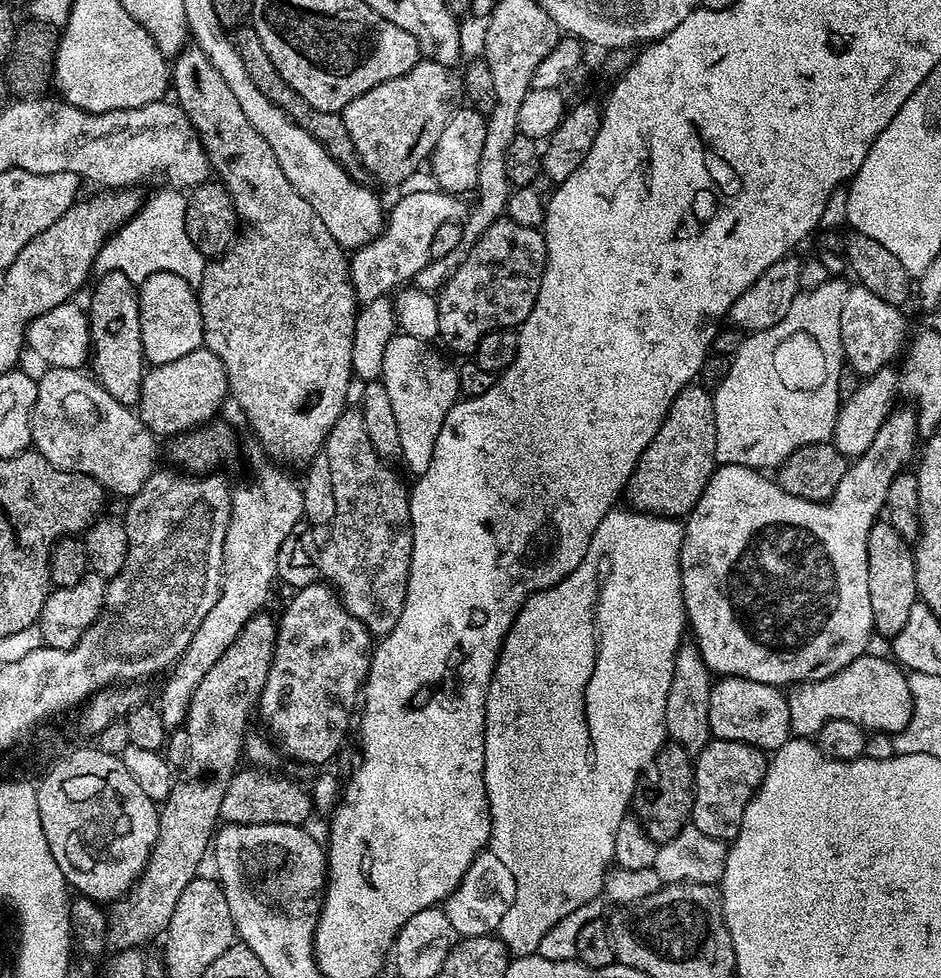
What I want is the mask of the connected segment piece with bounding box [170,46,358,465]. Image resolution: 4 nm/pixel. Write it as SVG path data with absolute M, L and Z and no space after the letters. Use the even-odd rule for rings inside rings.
M185 46L174 57L170 64L170 88L173 93L176 91L175 103L179 104L180 109L186 114L186 118L190 118L194 130L200 135L211 171L215 175L216 172L220 175L217 176L219 183L223 184L230 194L236 207L239 223L242 225L242 235L233 240L232 245L221 256L209 259L204 266L202 282L198 286L202 330L204 331L203 347L218 354L218 358L226 370L231 399L233 401L236 399L236 404L244 411L249 426L256 431L257 438L268 447L268 452L272 455L269 457L275 458L285 465L304 464L307 460L312 460L315 456L317 459L321 455L324 439L328 437L329 430L346 411L347 404L344 403L348 400L348 379L353 379L354 376L352 347L354 346L358 301L356 291L352 288L352 276L348 272L349 253L340 247L334 234L330 234L330 230L326 230L326 222L322 222L322 218L318 218L318 210L314 210L314 206L310 206L310 202L306 202L306 198L302 198L302 194L298 194L298 190L294 190L294 186L290 186L290 178L286 178L286 174L282 174L282 166L278 166L278 158L274 158L274 150L270 150L270 142L266 142L266 138L262 138L262 134L258 134L258 130L254 130L254 126L250 126L250 118L246 118L242 106L238 106L238 98L234 98L230 86L226 86L222 74L218 74L218 70L214 70L210 58L206 58L206 54L202 54L200 48Z

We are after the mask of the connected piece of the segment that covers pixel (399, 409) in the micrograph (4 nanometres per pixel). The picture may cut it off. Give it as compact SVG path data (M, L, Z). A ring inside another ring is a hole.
M398 332L392 336L386 344L386 351L383 355L382 372L380 379L388 392L392 411L400 434L401 450L400 458L404 460L411 475L417 476L426 472L433 457L434 446L437 444L438 433L445 422L446 414L460 398L458 371L455 365L449 362L436 350L431 341Z

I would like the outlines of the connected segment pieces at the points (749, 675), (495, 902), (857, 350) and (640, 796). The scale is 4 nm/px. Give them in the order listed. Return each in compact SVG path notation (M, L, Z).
M912 406L908 408L900 408L891 413L888 419L882 422L882 426L878 430L877 436L874 437L874 442L870 442L870 450L866 450L861 456L855 457L849 463L848 469L845 470L845 474L842 476L842 480L838 483L837 489L834 490L833 496L830 497L825 503L818 501L807 501L806 498L795 497L792 494L788 494L786 490L782 490L775 479L770 478L767 480L763 471L747 468L746 466L738 466L737 464L722 464L717 467L713 472L710 482L706 486L706 490L702 490L702 498L698 498L698 502L694 506L694 510L688 513L686 519L683 521L684 525L684 537L682 538L682 550L680 551L680 589L684 595L684 615L686 617L687 627L690 629L691 639L696 645L696 649L699 650L700 656L706 662L708 671L715 674L717 677L723 678L726 676L741 676L746 678L750 682L762 682L763 684L775 684L777 686L795 686L803 684L806 680L821 680L827 676L833 676L838 670L842 670L846 666L850 666L850 662L854 662L854 658L865 655L869 651L868 639L874 636L874 629L872 626L872 611L870 610L870 574L868 573L868 539L870 538L870 530L875 526L876 521L881 519L884 512L884 503L886 502L886 493L890 491L890 482L894 482L894 478L899 472L905 471L908 459L913 456L917 451L918 442L916 446L916 436L921 435L920 423L916 417L916 409Z
M490 850L477 852L470 868L462 874L462 880L443 901L444 913L450 918L450 926L454 926L457 937L491 936L497 931L505 916L506 910L514 902L516 883L514 874L506 870L506 865Z
M859 286L849 287L846 302L842 302L840 337L844 359L853 373L869 378L893 363L892 359L899 354L908 336L908 324L900 312L903 311L897 305L878 298L878 294L870 294L870 290Z
M668 742L649 762L642 782L636 785L630 812L645 834L659 846L670 842L683 828L689 827L695 797L696 769L693 757L681 744Z

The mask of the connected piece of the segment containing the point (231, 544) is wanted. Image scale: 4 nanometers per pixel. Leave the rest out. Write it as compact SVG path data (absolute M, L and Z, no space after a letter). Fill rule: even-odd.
M268 462L272 464L260 464L256 468L256 480L249 484L238 487L232 493L232 513L230 514L230 526L226 526L226 542L224 543L224 580L220 583L220 593L218 602L210 606L210 614L202 618L202 626L194 630L194 638L190 646L181 654L171 669L168 682L160 692L160 702L158 709L161 717L164 719L164 726L168 730L176 730L188 719L188 707L190 698L194 698L194 690L198 690L198 684L202 682L204 675L209 673L214 667L214 662L230 650L234 638L250 622L250 618L256 615L265 607L264 603L268 600L268 595L272 592L272 583L277 583L276 563L278 562L278 550L282 542L301 523L300 515L304 512L304 492L300 489L300 484L285 470L279 463Z

